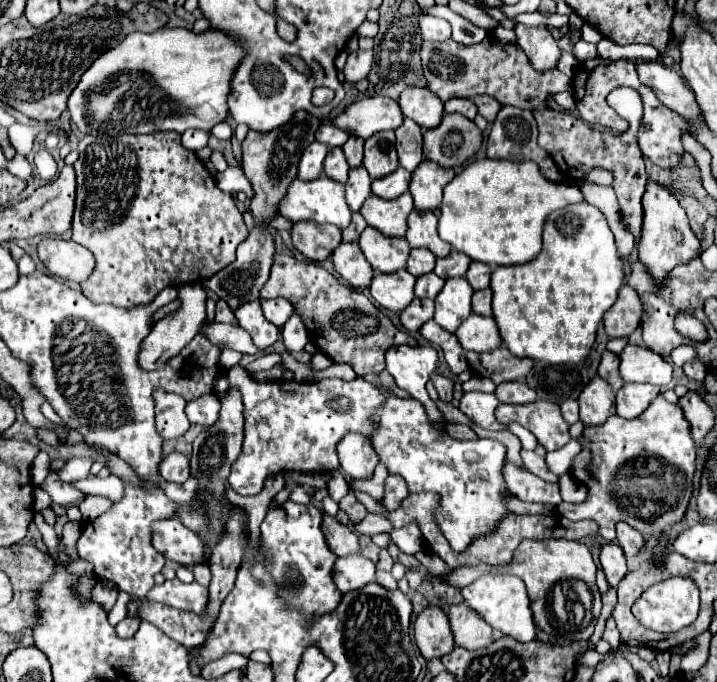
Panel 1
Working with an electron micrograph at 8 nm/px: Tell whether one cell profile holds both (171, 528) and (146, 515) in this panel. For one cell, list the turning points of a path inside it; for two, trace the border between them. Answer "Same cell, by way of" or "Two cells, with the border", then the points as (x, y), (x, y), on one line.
Two cells, with the border (167, 562), (166, 558), (160, 552), (157, 552), (157, 550), (155, 550), (154, 546), (152, 545), (150, 527), (154, 525), (156, 521), (176, 517)

